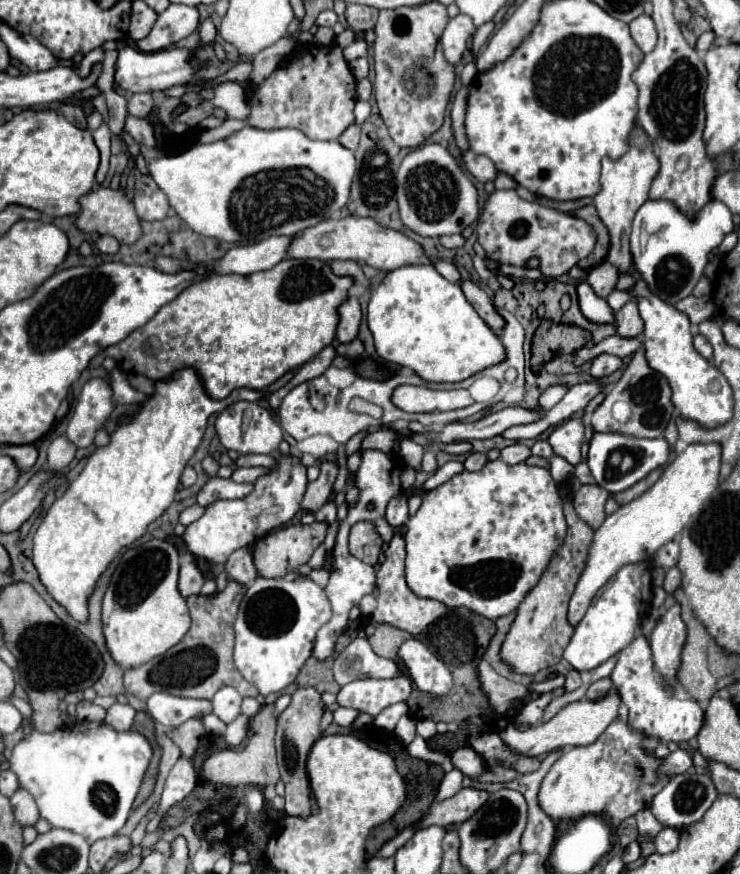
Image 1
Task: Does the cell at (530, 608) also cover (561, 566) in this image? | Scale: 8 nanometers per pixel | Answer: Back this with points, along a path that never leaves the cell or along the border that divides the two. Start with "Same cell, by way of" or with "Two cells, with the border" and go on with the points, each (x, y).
Same cell, by way of (548, 576)

